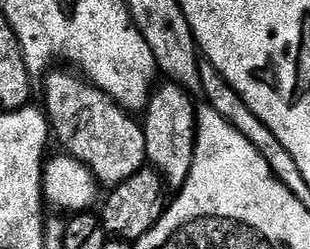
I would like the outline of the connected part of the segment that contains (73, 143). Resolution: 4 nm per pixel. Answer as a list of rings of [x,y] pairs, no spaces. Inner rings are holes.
[[[56,68],[45,75],[42,82],[45,115],[55,139],[57,136],[65,147],[63,149],[86,165],[97,183],[106,184],[108,188],[116,187],[140,172],[147,163],[143,127],[112,97],[85,77],[72,72]]]

